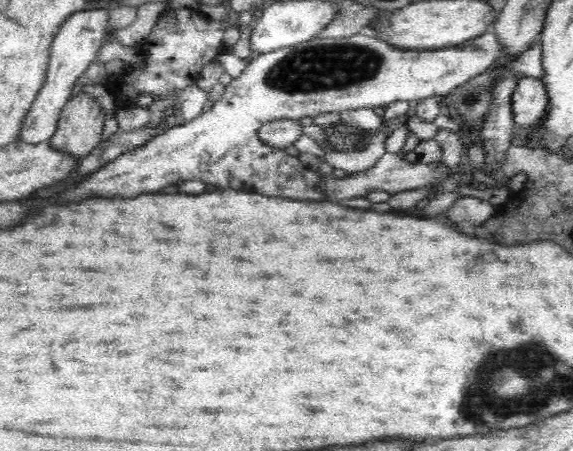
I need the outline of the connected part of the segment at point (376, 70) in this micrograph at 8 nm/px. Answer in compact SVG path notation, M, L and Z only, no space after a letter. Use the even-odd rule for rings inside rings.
M485 32L481 36L458 44L436 50L400 50L392 48L387 42L370 35L356 34L346 38L320 38L294 46L278 47L276 50L252 55L244 72L226 85L224 96L214 106L200 116L164 131L148 144L120 154L116 160L108 162L94 174L86 176L76 188L68 188L60 198L90 198L90 194L102 194L106 198L118 194L122 198L132 198L142 192L156 192L168 186L168 176L178 180L198 180L204 184L213 184L222 189L266 194L288 198L289 200L326 200L333 202L332 196L324 190L324 178L320 171L306 168L298 157L287 155L278 149L264 145L258 139L263 125L272 121L294 121L302 117L315 117L324 112L340 112L356 108L385 107L396 100L420 101L426 98L445 96L464 85L477 75L498 64L503 54L501 42L494 33Z

